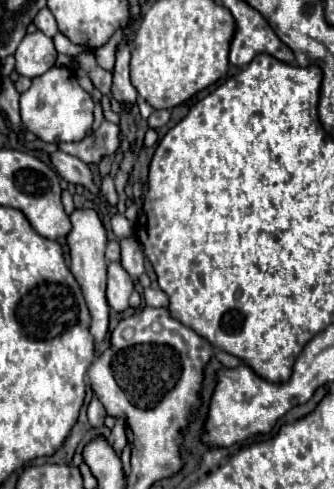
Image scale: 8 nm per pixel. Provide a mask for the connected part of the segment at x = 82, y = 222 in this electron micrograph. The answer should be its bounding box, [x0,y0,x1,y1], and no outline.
[66,208,110,342]

